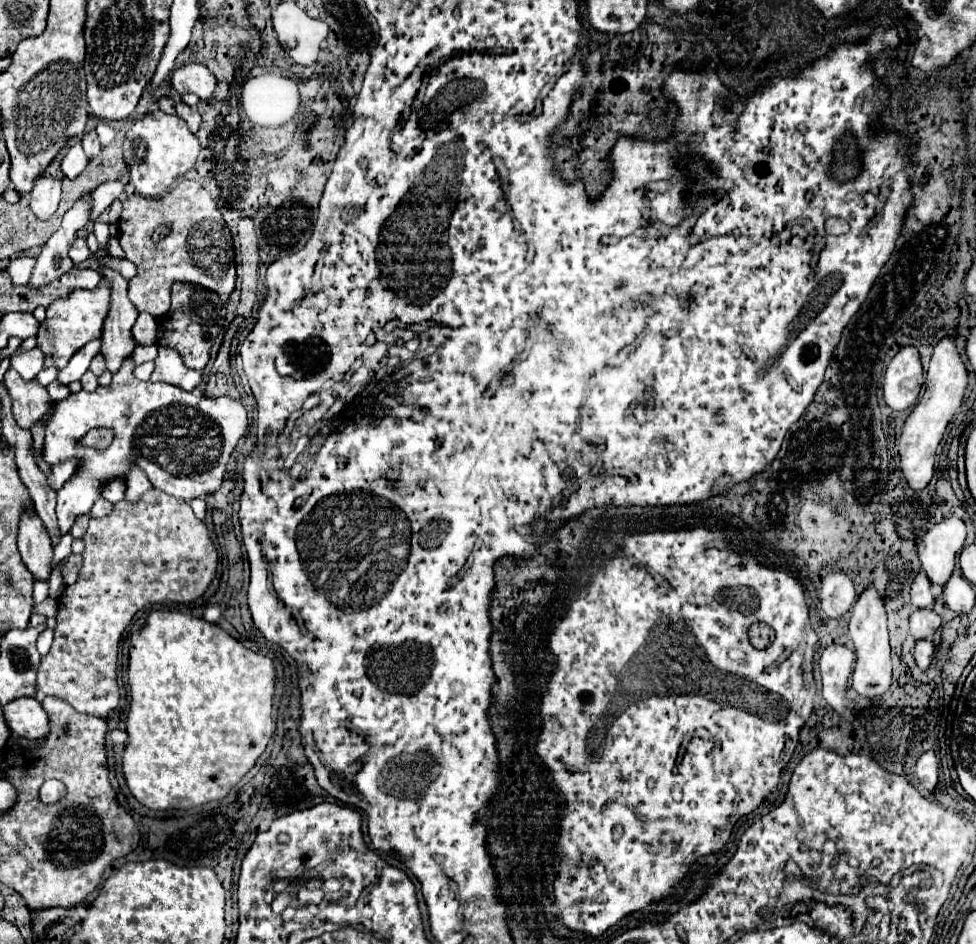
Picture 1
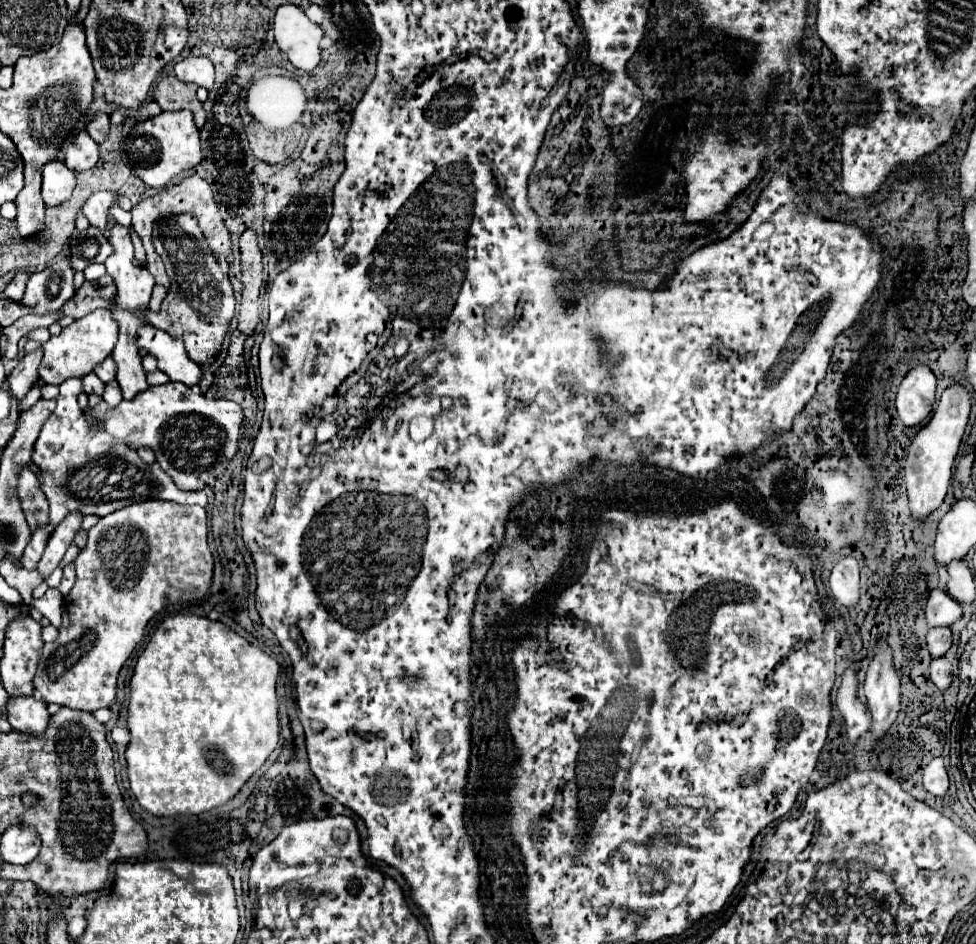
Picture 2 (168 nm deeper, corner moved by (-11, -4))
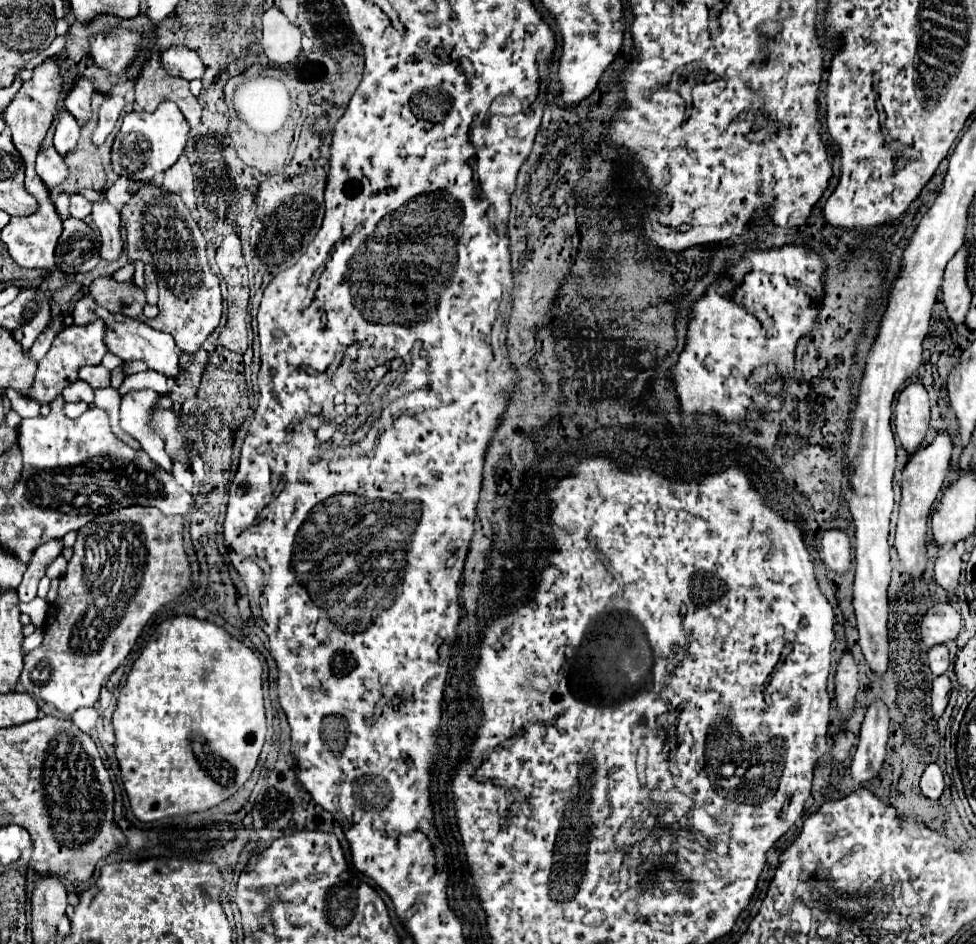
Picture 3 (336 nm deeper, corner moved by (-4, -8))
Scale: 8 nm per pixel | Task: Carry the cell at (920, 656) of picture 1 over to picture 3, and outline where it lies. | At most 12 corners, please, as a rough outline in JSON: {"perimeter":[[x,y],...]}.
{"perimeter":[[950,677],[932,681],[932,711],[942,715],[950,697]]}

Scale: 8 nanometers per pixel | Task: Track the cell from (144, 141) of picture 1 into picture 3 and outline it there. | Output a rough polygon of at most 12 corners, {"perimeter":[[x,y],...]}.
{"perimeter":[[178,105],[128,113],[112,147],[114,173],[150,183],[184,153]]}

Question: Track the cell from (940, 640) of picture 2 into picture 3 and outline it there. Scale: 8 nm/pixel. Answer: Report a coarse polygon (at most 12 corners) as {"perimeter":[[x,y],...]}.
{"perimeter":[[946,645],[928,649],[928,665],[934,675],[946,673],[950,659]]}

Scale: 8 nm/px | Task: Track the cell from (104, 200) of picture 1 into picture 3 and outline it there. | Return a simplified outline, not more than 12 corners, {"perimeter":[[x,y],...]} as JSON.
{"perimeter":[[72,195],[72,217],[84,219],[92,203],[84,195]]}

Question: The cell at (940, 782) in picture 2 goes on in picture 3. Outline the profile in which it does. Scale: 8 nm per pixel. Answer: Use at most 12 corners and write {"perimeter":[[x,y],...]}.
{"perimeter":[[930,763],[920,779],[928,799],[940,799],[944,791],[942,771]]}

